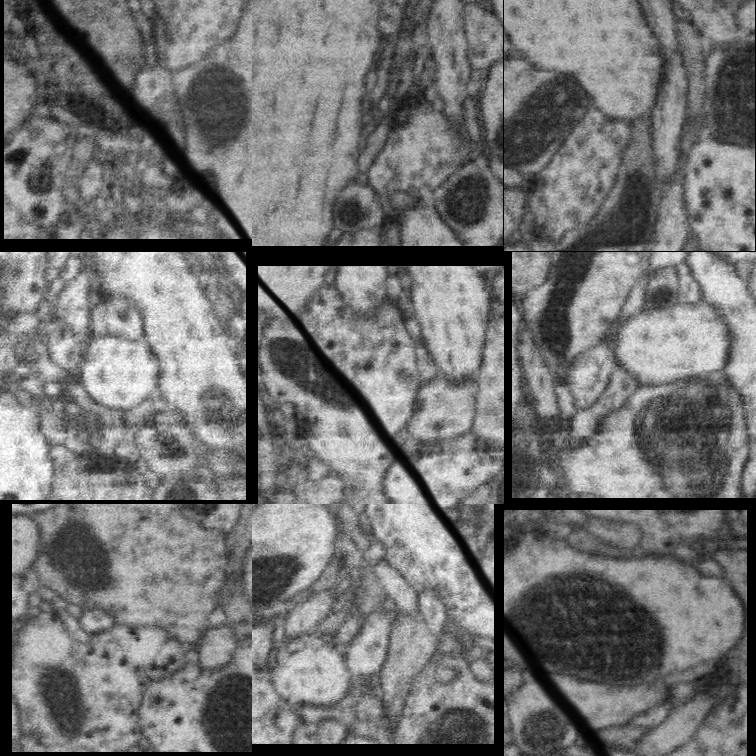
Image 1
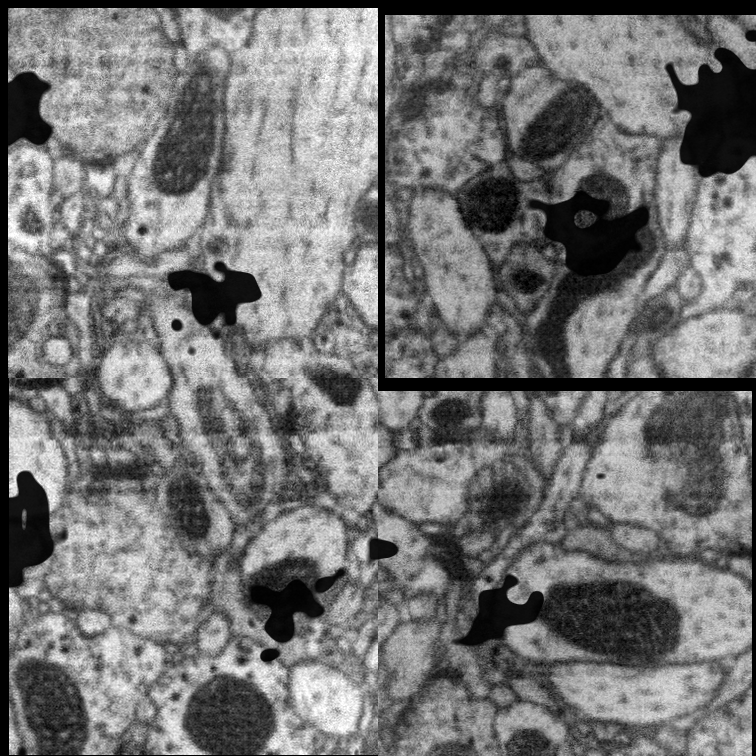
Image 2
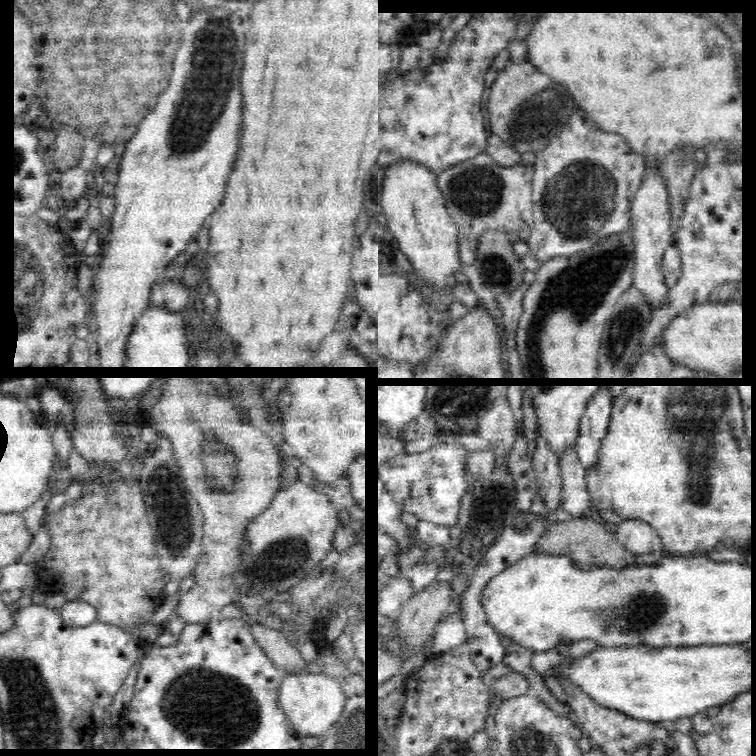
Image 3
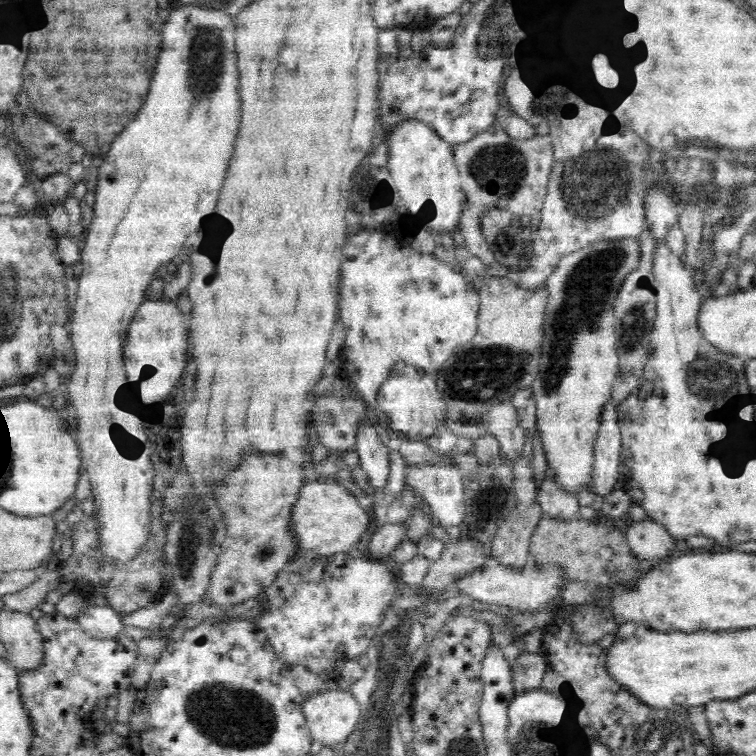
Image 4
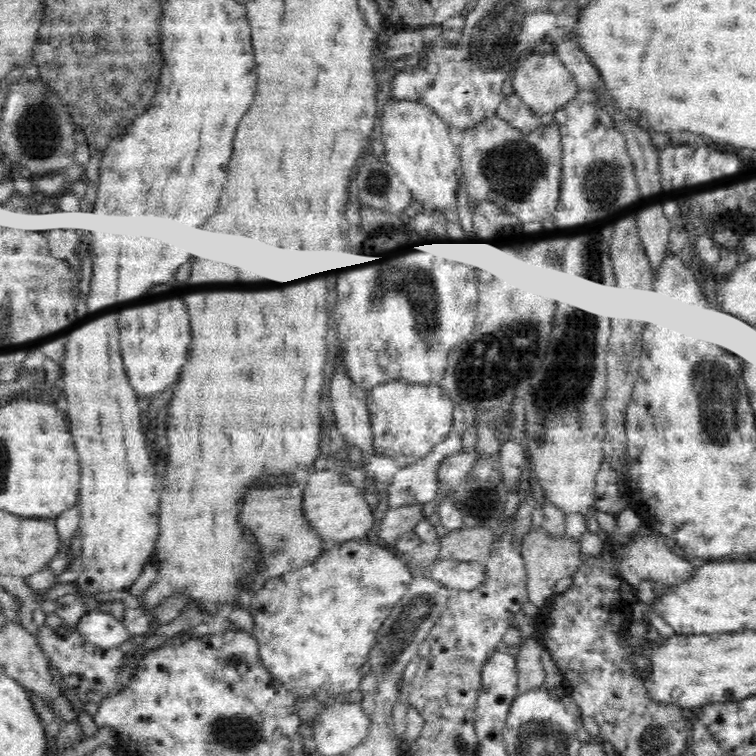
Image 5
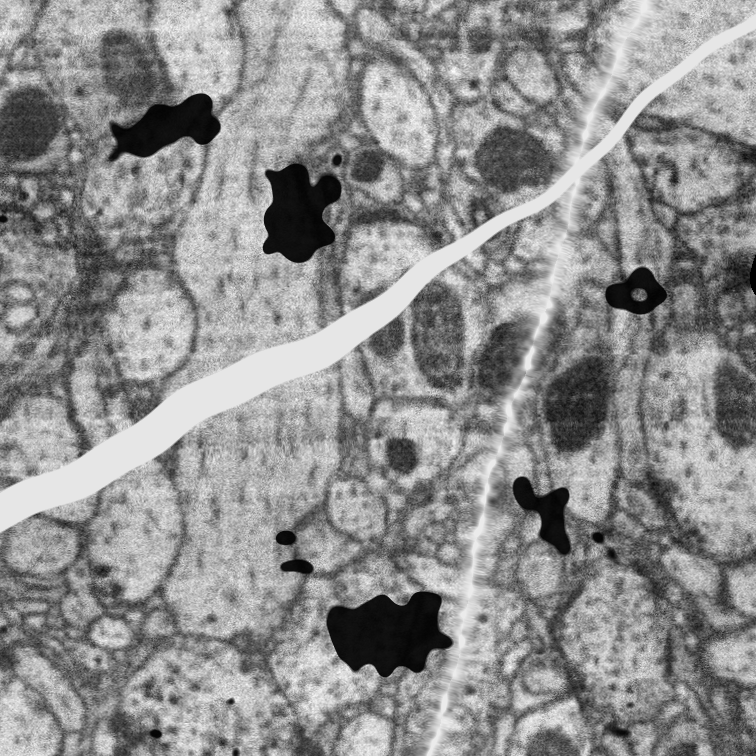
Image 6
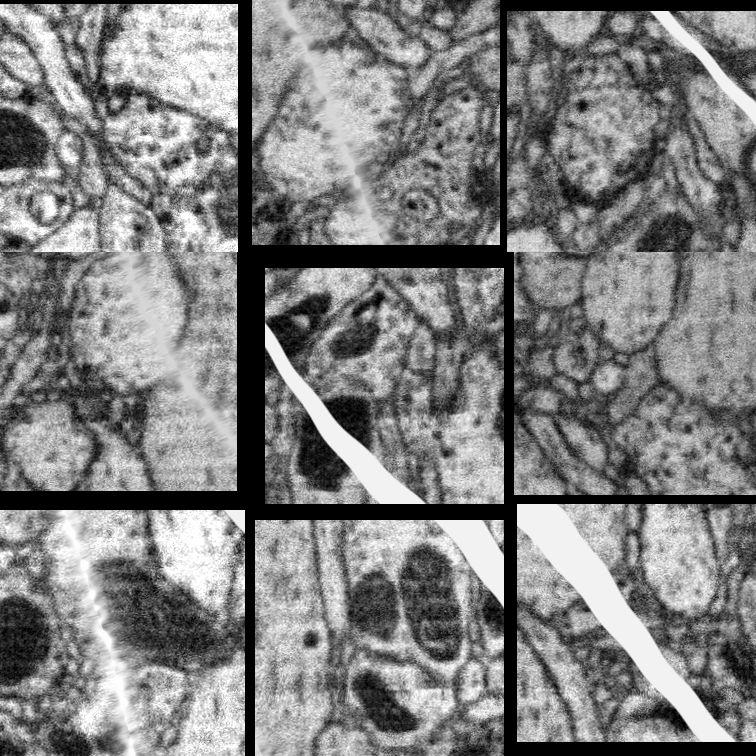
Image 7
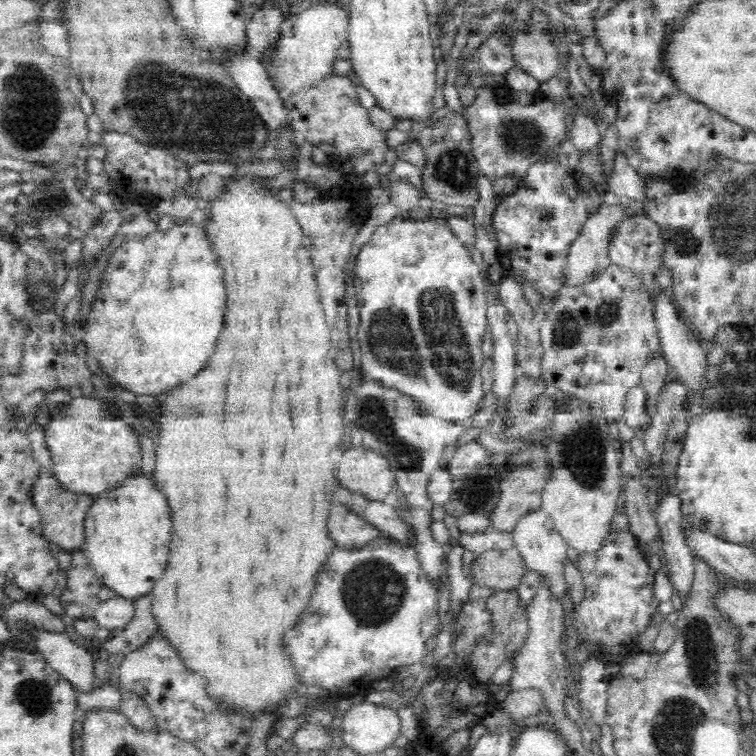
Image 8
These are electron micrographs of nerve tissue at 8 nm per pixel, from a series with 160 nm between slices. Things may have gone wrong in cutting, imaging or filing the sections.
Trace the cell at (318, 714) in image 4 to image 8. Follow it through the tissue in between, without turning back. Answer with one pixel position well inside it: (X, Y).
(368, 727)

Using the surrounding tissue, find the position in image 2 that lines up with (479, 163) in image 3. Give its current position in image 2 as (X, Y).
(499, 165)

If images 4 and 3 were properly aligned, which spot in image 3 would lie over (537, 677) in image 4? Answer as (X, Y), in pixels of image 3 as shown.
(531, 684)

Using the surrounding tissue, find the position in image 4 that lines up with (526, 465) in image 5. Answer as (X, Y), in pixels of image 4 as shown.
(531, 459)

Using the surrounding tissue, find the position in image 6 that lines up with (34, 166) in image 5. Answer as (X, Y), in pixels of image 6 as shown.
(24, 165)

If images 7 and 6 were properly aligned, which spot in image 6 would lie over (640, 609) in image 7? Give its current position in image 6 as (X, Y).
(356, 129)

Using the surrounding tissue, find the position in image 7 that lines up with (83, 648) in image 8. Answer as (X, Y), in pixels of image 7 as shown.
(581, 408)

